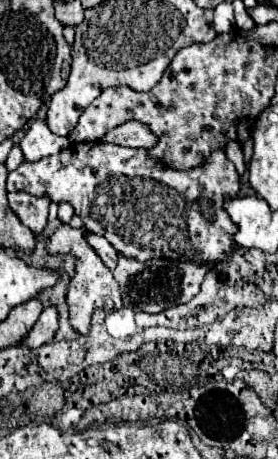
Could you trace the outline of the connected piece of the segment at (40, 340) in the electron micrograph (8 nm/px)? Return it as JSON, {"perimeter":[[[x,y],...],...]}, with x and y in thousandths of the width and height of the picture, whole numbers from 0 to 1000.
{"perimeter":[[[169,669],[147,682],[140,699],[126,704],[119,721],[76,747],[90,747],[97,756],[147,756],[147,752],[191,743],[205,717],[212,717],[212,678],[205,678],[205,669]]]}

